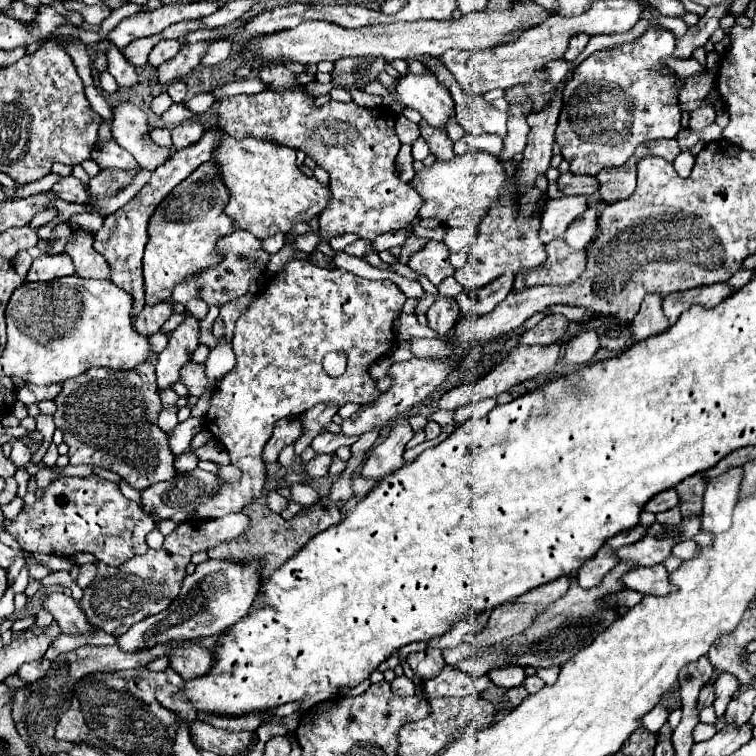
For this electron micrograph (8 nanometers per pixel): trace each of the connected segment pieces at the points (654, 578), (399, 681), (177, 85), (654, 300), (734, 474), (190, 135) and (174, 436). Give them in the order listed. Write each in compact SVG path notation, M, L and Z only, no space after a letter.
M663 564L653 568L637 568L625 574L625 584L645 594L669 594L669 572Z
M399 676L391 682L391 692L395 692L397 696L415 696L415 684L407 678L407 676Z
M171 82L171 84L167 86L167 94L171 96L171 100L173 100L175 104L179 104L179 102L185 100L185 92L187 92L187 88L185 88L183 82Z
M647 294L643 298L641 310L633 318L633 336L637 342L669 328L667 316L663 314L663 308L661 308L661 302L663 302L661 294Z
M735 467L713 478L707 484L703 498L703 530L719 534L731 526L731 514L737 502L743 468Z
M191 120L187 126L173 128L173 132L171 132L173 148L183 150L187 146L193 146L195 142L199 142L201 136L203 136L203 124L199 124L197 120Z
M187 418L185 422L179 422L179 426L175 426L175 430L169 434L169 446L173 450L173 454L183 454L185 448L189 446L189 442L193 440L195 434L199 434L203 430L203 420L199 418Z

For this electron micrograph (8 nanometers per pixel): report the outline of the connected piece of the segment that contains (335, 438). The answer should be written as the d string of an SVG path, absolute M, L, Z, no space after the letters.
M321 432L313 438L311 442L311 448L317 452L317 454L335 454L337 448L341 446L351 446L357 438L353 436L345 436L345 434L331 434L331 432Z

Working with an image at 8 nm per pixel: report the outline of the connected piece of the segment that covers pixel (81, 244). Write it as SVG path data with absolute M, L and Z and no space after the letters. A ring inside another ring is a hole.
M71 226L71 230L73 230L73 236L67 242L67 246L65 246L65 254L71 256L71 260L75 264L75 274L81 276L81 278L97 278L97 280L109 278L109 266L107 266L107 262L103 260L103 256L99 252L93 250L93 234L87 228L81 228L81 226L77 226L77 228Z

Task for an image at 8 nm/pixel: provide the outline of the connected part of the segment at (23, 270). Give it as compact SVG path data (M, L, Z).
M22 250L19 251L11 260L15 264L17 274L19 274L19 276L21 276L21 278L25 281L27 272L33 262L33 258L26 250Z

